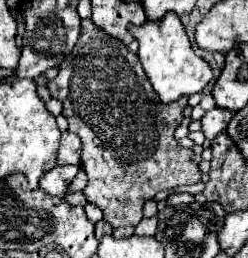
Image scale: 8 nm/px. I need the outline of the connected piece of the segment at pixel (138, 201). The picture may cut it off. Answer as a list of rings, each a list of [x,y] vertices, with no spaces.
[[[82,19],[80,39],[72,53],[62,61],[62,67],[48,83],[48,89],[50,95],[64,107],[62,115],[68,119],[68,131],[82,139],[82,167],[88,173],[84,195],[90,203],[102,209],[104,221],[112,225],[116,239],[134,235],[136,225],[142,221],[144,203],[158,191],[200,181],[198,165],[190,159],[192,151],[180,147],[174,137],[176,127],[182,123],[182,111],[188,99],[180,99],[178,103],[170,105],[160,103],[160,99],[154,95],[154,89],[150,87],[150,81],[146,79],[146,73],[142,71],[138,55],[130,53],[122,41],[98,29],[92,19]]]

